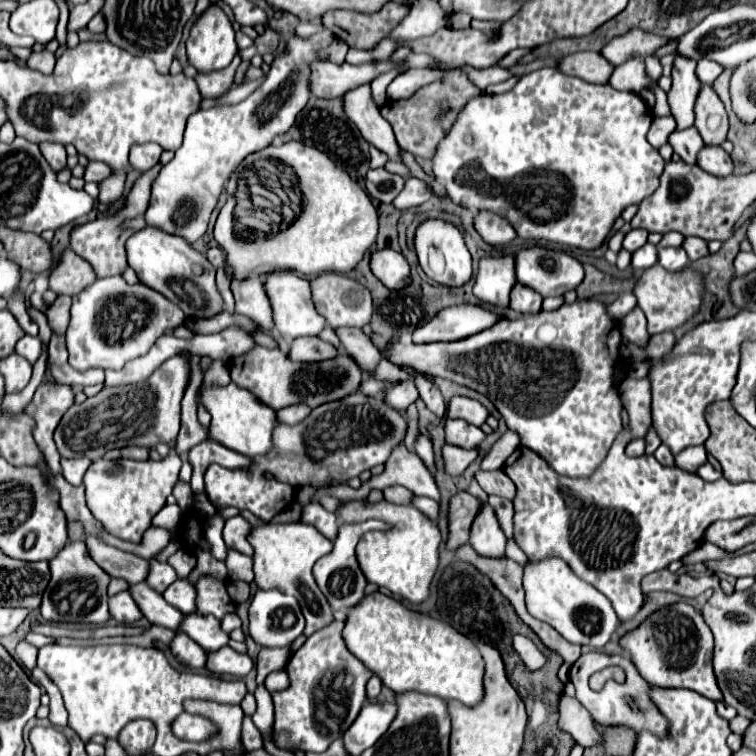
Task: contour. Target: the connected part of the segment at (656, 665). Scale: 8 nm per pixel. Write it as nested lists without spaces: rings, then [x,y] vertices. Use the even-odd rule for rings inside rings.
[[[675,602],[659,608],[657,612],[647,616],[639,624],[639,628],[627,632],[619,640],[619,644],[649,684],[661,688],[687,688],[703,694],[713,702],[723,700],[711,666],[713,636],[701,612],[697,612],[691,604]]]

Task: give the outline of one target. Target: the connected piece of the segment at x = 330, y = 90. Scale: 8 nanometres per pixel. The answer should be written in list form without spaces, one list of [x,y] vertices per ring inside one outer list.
[[[381,60],[381,62],[367,62],[361,66],[351,64],[329,64],[329,62],[315,62],[311,64],[311,94],[315,98],[339,98],[345,92],[371,82],[373,78],[397,68],[399,64]]]

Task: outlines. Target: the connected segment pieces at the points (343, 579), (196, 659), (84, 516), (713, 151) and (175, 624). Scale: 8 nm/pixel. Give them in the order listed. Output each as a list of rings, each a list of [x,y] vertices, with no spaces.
[[[365,520],[365,522],[359,522],[359,524],[341,524],[339,526],[339,534],[337,534],[337,540],[333,542],[333,550],[319,558],[315,562],[315,568],[313,568],[313,576],[315,576],[315,582],[319,584],[319,590],[327,596],[327,602],[331,604],[333,610],[341,610],[341,608],[349,608],[349,606],[355,606],[363,596],[365,596],[365,586],[367,586],[367,580],[359,568],[359,562],[355,558],[355,546],[359,542],[359,538],[369,532],[369,530],[387,530],[389,526],[381,520]]]
[[[175,634],[175,640],[171,640],[171,654],[189,670],[203,670],[207,662],[207,652],[185,634]]]
[[[63,476],[51,478],[51,484],[61,494],[61,508],[65,512],[65,516],[69,520],[79,520],[87,534],[97,536],[97,532],[101,530],[101,524],[95,522],[93,514],[89,512],[89,508],[85,504],[85,488],[83,488],[83,485],[71,486],[71,484],[67,484],[67,480]]]
[[[705,146],[703,152],[699,152],[697,166],[713,176],[729,176],[733,172],[733,162],[721,146]]]
[[[145,582],[129,586],[129,592],[131,592],[135,604],[139,606],[139,610],[143,612],[143,616],[151,624],[165,626],[165,628],[171,628],[171,630],[179,628],[183,614],[177,608],[173,608],[171,604],[167,604],[159,592],[149,588]]]

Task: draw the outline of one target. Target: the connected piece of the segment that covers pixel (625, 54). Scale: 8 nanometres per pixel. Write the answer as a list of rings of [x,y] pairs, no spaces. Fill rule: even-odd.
[[[635,28],[631,32],[627,32],[625,36],[617,36],[615,40],[611,40],[605,48],[603,48],[603,56],[613,64],[613,66],[621,66],[623,62],[627,62],[631,56],[639,54],[641,58],[651,56],[659,46],[667,44],[669,40],[663,36],[655,36],[655,34],[645,34],[641,28]]]

